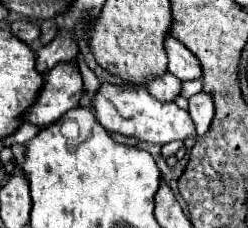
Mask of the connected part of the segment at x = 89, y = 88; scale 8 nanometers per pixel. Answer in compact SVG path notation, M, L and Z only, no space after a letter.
M78 53L76 61L79 64L80 72L83 76L83 82L86 87L86 92L90 99L90 107L93 108L91 105L91 101L93 100L95 93L97 93L99 89L100 81L87 66L84 56L81 53Z

